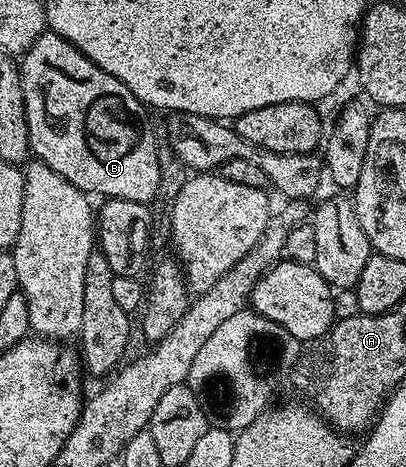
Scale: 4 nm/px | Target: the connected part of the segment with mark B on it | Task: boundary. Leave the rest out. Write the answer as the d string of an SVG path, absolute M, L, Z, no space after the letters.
M49 29L43 31L42 36L21 56L20 74L24 93L24 113L28 121L28 141L37 162L48 165L48 169L56 169L56 173L60 173L60 177L64 177L64 181L72 181L72 185L76 185L81 191L85 191L91 196L102 195L101 197L106 199L123 199L147 205L153 204L153 199L158 195L158 186L162 183L162 163L158 160L158 143L154 140L153 129L146 124L147 108L131 93L128 85L124 85L119 79L112 77L112 73L104 73L104 69L100 69L100 65L88 61L88 57L84 57L84 53L80 53L80 49L76 49L76 45L72 45L67 39Z

